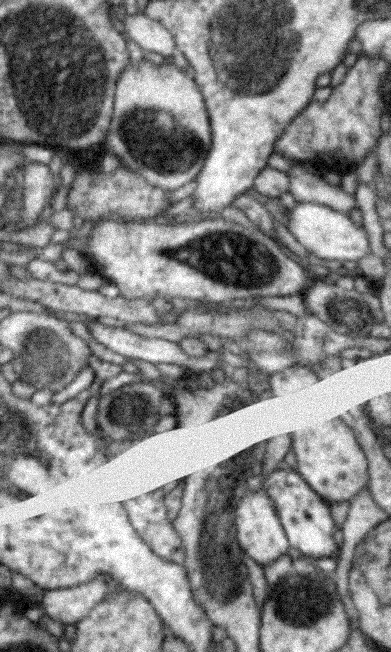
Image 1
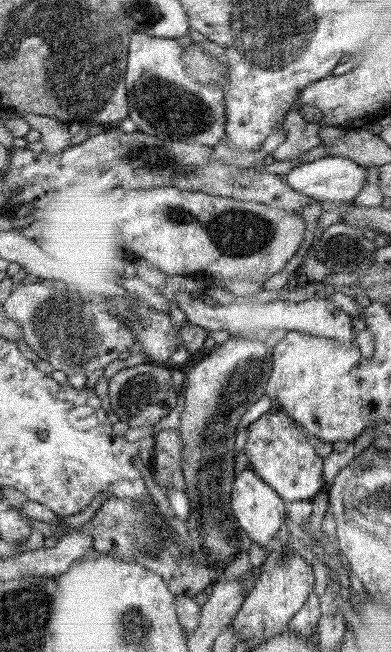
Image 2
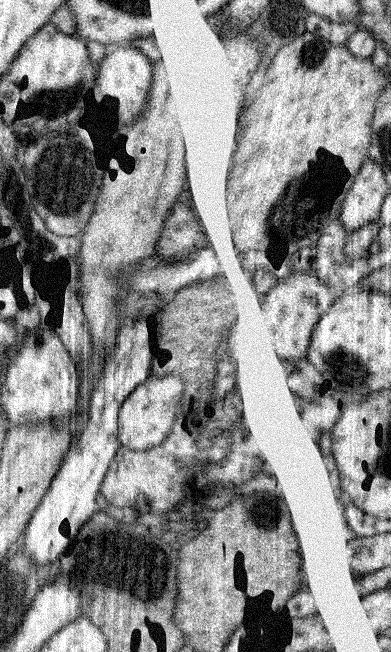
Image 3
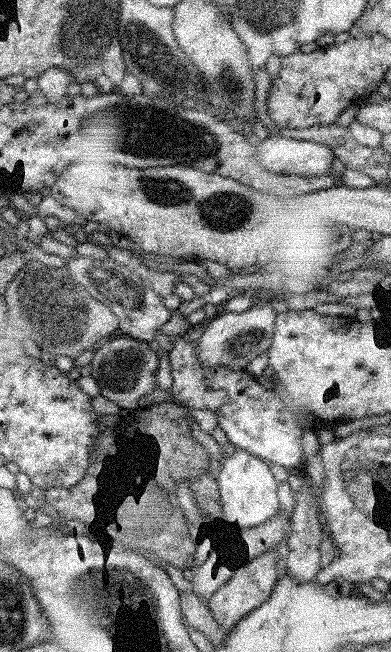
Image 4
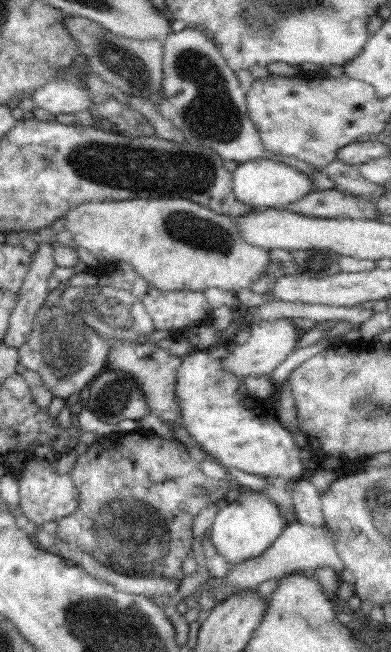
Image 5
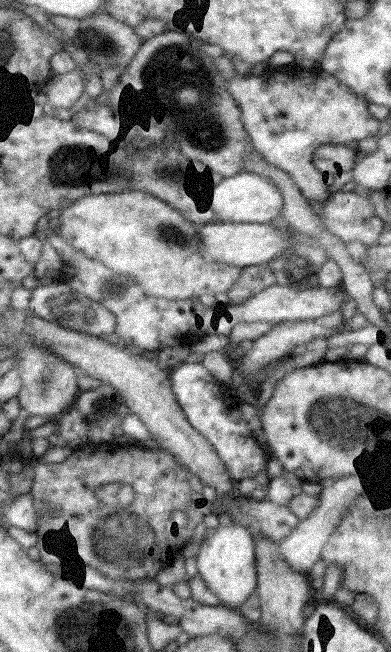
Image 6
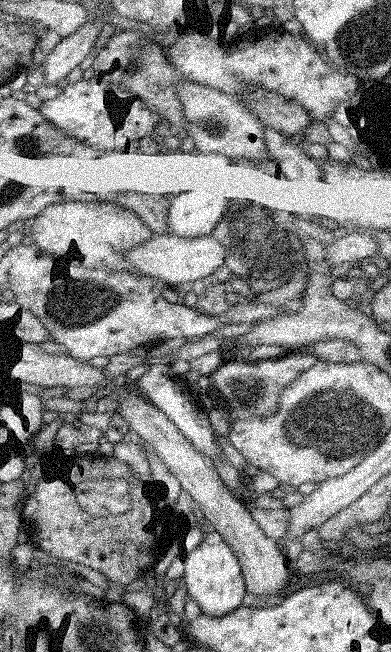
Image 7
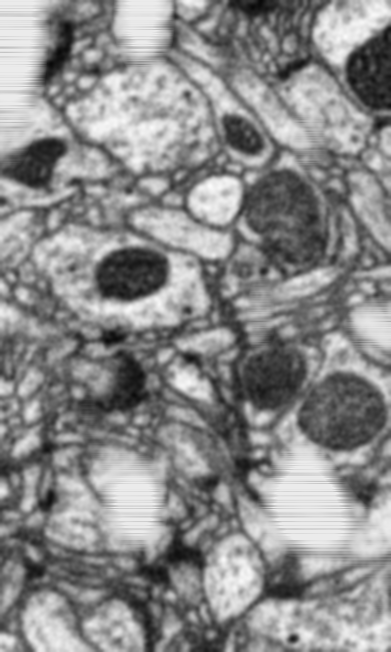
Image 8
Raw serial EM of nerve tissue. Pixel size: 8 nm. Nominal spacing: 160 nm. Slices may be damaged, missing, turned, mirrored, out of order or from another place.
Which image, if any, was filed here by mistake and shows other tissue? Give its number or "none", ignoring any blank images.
3

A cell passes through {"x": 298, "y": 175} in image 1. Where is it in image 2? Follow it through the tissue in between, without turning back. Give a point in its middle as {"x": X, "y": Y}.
{"x": 365, "y": 149}

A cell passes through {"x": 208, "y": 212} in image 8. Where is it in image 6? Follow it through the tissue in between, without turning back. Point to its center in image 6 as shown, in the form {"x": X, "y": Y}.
{"x": 244, "y": 198}

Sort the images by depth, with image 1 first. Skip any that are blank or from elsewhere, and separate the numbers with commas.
1, 2, 4, 5, 6, 7, 8

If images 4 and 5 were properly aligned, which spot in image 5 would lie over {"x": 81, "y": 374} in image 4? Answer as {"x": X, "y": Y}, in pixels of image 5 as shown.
{"x": 82, "y": 401}

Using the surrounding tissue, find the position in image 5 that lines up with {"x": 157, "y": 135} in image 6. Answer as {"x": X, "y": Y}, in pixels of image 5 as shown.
{"x": 171, "y": 136}

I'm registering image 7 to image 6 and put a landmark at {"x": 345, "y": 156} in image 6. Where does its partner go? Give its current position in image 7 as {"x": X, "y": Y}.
{"x": 322, "y": 117}

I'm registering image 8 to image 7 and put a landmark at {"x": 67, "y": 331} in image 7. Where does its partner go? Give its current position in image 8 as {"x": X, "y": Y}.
{"x": 114, "y": 304}

